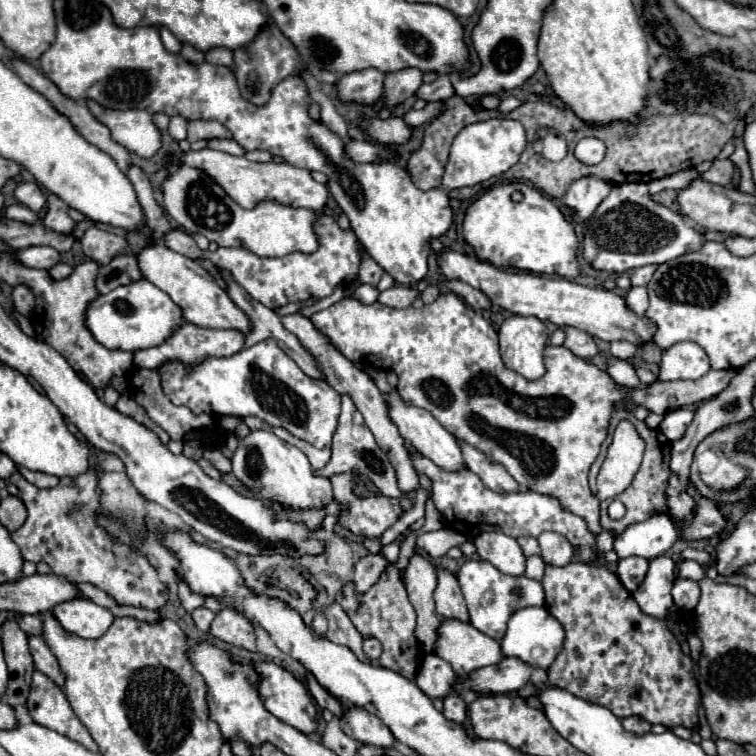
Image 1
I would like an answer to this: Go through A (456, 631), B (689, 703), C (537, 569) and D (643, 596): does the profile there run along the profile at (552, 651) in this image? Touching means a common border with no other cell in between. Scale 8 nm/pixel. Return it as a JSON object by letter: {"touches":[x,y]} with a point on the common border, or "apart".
{"A":{"touches":[501,649]},"B":{"touches":[564,633]},"C":"apart","D":"apart"}

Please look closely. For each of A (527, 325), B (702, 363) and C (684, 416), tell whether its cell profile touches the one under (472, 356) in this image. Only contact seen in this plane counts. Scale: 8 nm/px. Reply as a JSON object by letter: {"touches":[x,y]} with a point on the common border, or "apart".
{"A":{"touches":[517,371]},"B":{"touches":[684,379]},"C":{"touches":[676,409]}}

